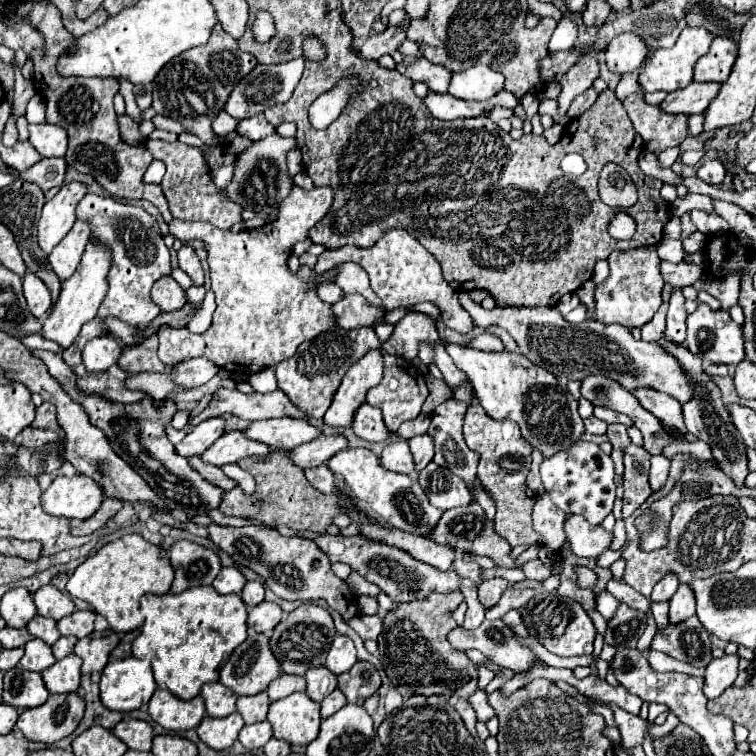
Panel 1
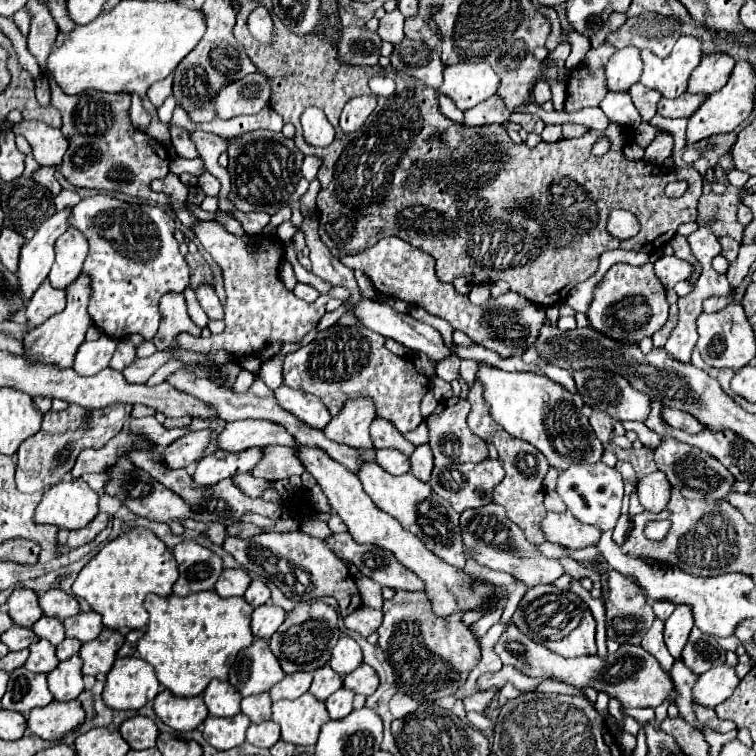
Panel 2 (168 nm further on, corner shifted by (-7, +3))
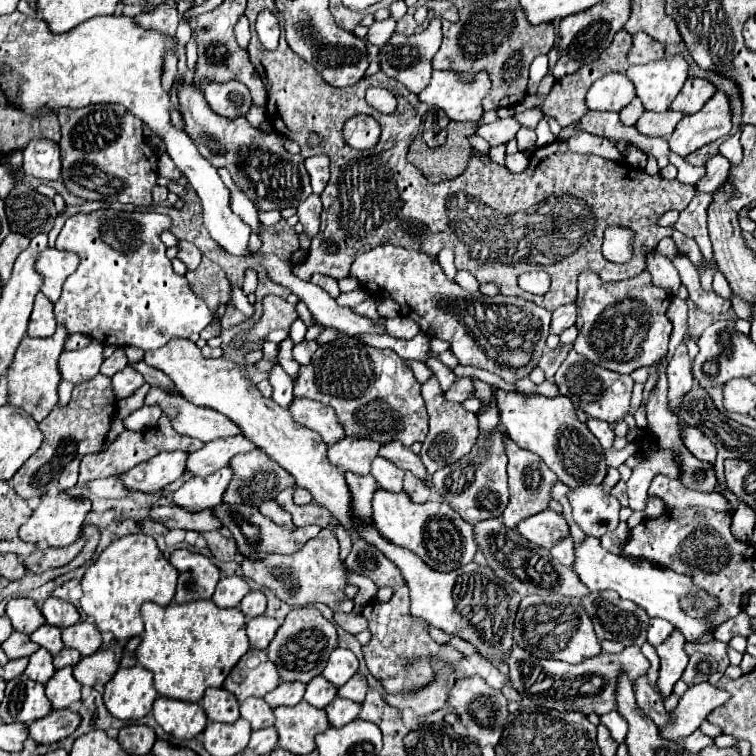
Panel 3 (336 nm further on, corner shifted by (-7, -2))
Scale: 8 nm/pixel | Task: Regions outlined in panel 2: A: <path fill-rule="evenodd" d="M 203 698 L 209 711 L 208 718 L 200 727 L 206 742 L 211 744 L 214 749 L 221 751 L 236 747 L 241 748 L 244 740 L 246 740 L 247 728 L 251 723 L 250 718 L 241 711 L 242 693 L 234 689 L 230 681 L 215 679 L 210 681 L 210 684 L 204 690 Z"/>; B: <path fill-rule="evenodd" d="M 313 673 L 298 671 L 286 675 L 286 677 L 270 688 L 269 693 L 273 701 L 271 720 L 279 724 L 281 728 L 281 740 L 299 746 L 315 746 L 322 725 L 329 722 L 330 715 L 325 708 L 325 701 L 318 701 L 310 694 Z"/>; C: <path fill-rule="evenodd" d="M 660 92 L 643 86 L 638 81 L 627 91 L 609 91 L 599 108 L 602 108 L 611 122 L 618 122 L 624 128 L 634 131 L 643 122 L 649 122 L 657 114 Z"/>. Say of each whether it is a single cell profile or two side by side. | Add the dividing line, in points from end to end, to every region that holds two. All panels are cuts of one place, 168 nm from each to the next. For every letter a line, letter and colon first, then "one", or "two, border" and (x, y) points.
A: two, border (241, 711), (232, 716), (209, 715)
B: two, border (308, 691), (293, 699), (282, 698), (273, 701)
C: two, border (627, 91), (633, 106), (643, 119)

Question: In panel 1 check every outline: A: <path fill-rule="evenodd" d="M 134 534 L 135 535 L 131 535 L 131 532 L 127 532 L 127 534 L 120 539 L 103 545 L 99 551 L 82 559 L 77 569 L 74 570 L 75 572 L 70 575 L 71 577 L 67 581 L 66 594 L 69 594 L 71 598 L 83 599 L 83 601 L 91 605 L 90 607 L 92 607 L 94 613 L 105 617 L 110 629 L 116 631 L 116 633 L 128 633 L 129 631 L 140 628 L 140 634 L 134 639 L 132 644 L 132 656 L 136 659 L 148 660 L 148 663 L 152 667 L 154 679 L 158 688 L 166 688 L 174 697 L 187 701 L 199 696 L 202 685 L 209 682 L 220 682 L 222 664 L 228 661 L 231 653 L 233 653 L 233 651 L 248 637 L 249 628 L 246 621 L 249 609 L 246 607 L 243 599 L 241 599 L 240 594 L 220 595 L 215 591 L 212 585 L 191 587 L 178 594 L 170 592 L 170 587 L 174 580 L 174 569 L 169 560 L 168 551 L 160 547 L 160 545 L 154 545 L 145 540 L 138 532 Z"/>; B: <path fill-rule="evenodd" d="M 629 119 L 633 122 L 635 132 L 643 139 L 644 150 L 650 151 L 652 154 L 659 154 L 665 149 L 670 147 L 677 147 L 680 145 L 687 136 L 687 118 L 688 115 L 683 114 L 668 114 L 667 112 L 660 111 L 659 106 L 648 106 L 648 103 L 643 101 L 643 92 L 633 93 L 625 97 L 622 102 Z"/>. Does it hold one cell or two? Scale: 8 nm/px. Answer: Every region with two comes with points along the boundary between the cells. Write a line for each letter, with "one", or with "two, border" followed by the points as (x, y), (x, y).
A: two, border (169, 592), (146, 593), (139, 600), (143, 616), (140, 627)
B: one

